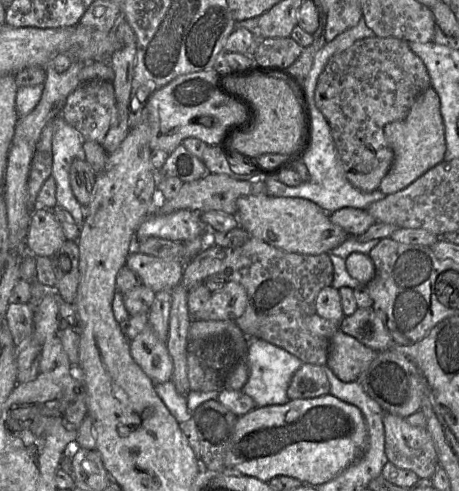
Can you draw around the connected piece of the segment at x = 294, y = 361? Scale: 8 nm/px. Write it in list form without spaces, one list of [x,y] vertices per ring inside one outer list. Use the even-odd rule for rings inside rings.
[[[249,338],[245,360],[249,378],[242,391],[255,401],[257,407],[285,404],[290,400],[287,396],[288,386],[294,373],[303,364],[298,357],[265,340]]]

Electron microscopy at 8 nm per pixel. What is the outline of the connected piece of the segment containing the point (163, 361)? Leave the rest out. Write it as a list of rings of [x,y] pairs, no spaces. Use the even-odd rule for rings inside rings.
[[[149,326],[130,341],[130,353],[155,384],[171,381],[173,361],[167,343],[160,340]]]

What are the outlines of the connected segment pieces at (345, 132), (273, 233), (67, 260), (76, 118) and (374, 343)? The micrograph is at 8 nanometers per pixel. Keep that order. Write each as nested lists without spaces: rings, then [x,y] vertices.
[[[374,35],[360,39],[328,60],[318,77],[314,100],[331,128],[345,176],[355,188],[364,192],[378,189],[394,159],[393,150],[384,135],[384,127],[403,120],[417,98],[429,87],[431,81],[423,61],[411,51],[408,42],[397,38]]]
[[[264,193],[240,197],[236,205],[239,226],[250,236],[285,252],[329,254],[349,238],[349,234],[342,227],[331,222],[328,212],[304,198],[277,197]]]
[[[65,240],[50,257],[56,277],[55,291],[61,298],[74,304],[79,284],[79,247],[76,240]]]
[[[92,80],[81,83],[64,101],[59,116],[76,129],[84,140],[101,143],[114,120],[116,113],[116,97],[111,81]]]
[[[358,308],[353,314],[345,316],[338,323],[338,329],[356,338],[365,346],[378,352],[383,352],[394,347],[394,343],[388,329],[372,308]]]

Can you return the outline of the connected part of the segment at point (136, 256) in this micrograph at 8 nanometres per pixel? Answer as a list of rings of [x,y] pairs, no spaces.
[[[132,251],[125,266],[140,277],[141,284],[158,293],[162,290],[173,290],[180,284],[186,263]]]

